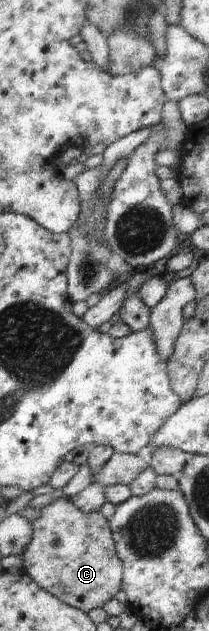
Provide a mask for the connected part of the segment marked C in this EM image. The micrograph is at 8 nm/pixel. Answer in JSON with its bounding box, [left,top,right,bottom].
[22,497,124,613]

